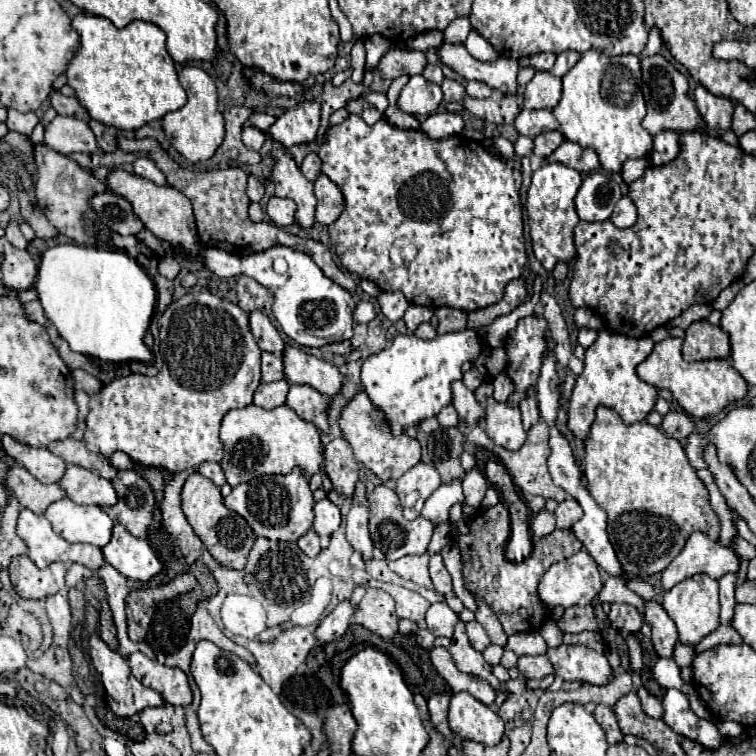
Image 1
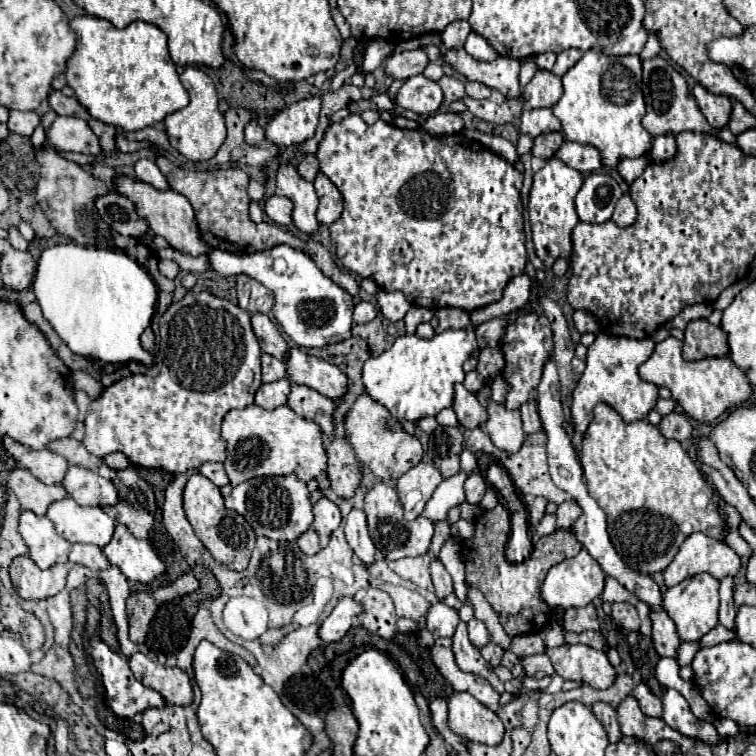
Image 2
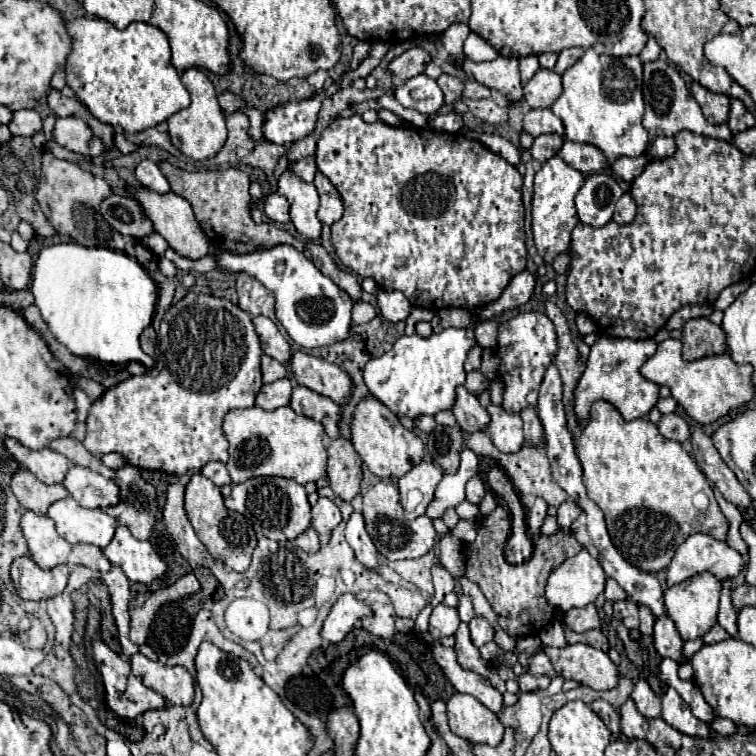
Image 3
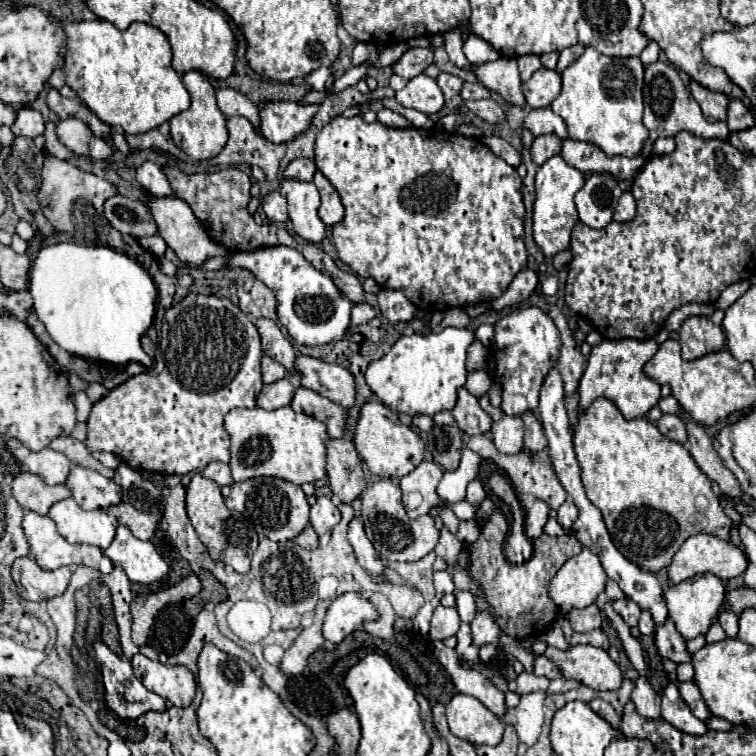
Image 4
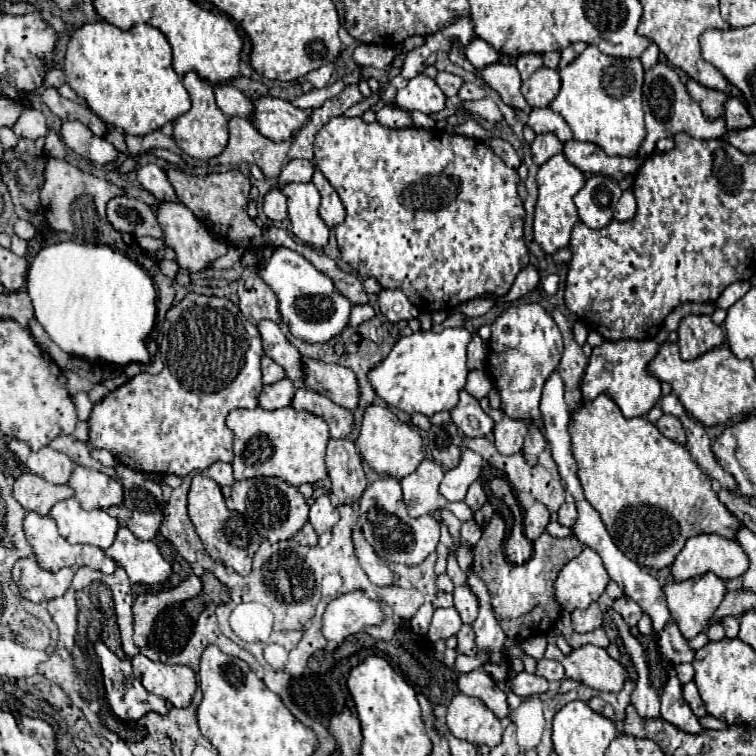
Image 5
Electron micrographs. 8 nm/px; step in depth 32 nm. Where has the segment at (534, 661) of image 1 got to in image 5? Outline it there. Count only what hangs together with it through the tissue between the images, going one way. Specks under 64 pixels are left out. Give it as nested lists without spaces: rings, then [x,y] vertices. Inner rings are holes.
[[[542,658],[538,662],[538,670],[536,670],[538,676],[546,678],[548,682],[554,682],[554,680],[562,680],[564,678],[564,668],[560,664],[560,660],[548,660],[548,658]]]

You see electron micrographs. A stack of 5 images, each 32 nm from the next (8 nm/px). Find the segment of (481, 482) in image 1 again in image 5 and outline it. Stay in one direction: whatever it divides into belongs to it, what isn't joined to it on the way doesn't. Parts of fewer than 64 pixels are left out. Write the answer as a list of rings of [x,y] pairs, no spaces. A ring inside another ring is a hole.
[[[474,482],[474,484],[468,488],[468,494],[466,494],[464,502],[470,506],[472,512],[476,512],[476,510],[480,510],[480,508],[484,506],[484,502],[486,502],[486,494],[484,494],[480,482]]]

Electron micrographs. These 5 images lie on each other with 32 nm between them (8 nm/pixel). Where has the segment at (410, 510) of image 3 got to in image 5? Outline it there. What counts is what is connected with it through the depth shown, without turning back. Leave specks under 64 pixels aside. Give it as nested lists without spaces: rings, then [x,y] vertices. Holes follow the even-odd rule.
[[[424,460],[412,474],[400,480],[404,502],[412,518],[434,514],[436,510],[448,509],[461,522],[473,519],[474,512],[464,501],[449,502],[438,492],[438,486],[444,478],[444,468],[434,460]]]

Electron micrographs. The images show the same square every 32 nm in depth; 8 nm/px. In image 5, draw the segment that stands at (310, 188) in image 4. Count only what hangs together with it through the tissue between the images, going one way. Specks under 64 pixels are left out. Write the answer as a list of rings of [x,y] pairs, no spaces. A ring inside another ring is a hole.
[[[312,182],[308,184],[288,184],[282,188],[288,198],[288,216],[292,220],[292,232],[308,246],[326,248],[330,238],[330,228],[318,214],[320,194]]]

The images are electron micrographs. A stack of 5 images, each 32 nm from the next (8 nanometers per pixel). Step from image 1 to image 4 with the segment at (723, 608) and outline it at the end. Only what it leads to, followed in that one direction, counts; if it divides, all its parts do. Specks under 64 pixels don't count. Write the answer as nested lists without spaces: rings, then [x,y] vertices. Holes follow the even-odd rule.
[[[724,612],[724,614],[718,616],[718,622],[722,624],[726,636],[730,636],[730,638],[736,638],[738,636],[738,616],[736,614]]]

